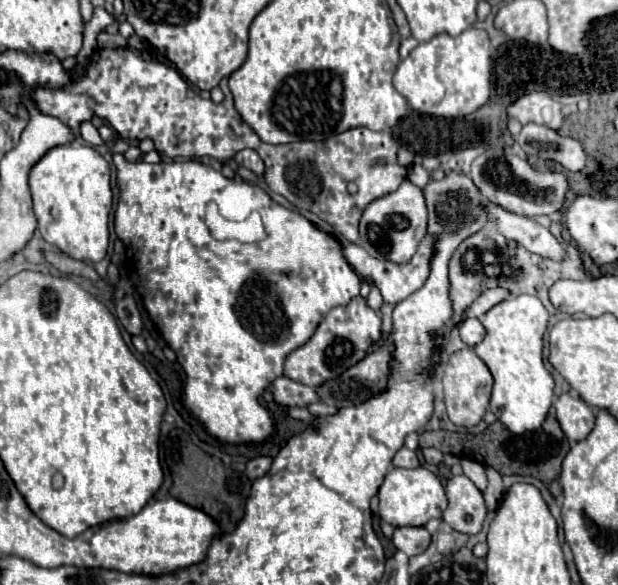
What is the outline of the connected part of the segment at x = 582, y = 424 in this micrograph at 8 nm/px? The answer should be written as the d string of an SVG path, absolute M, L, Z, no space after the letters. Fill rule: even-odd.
M562 394L554 402L558 422L570 442L584 440L594 428L594 408L576 394Z

